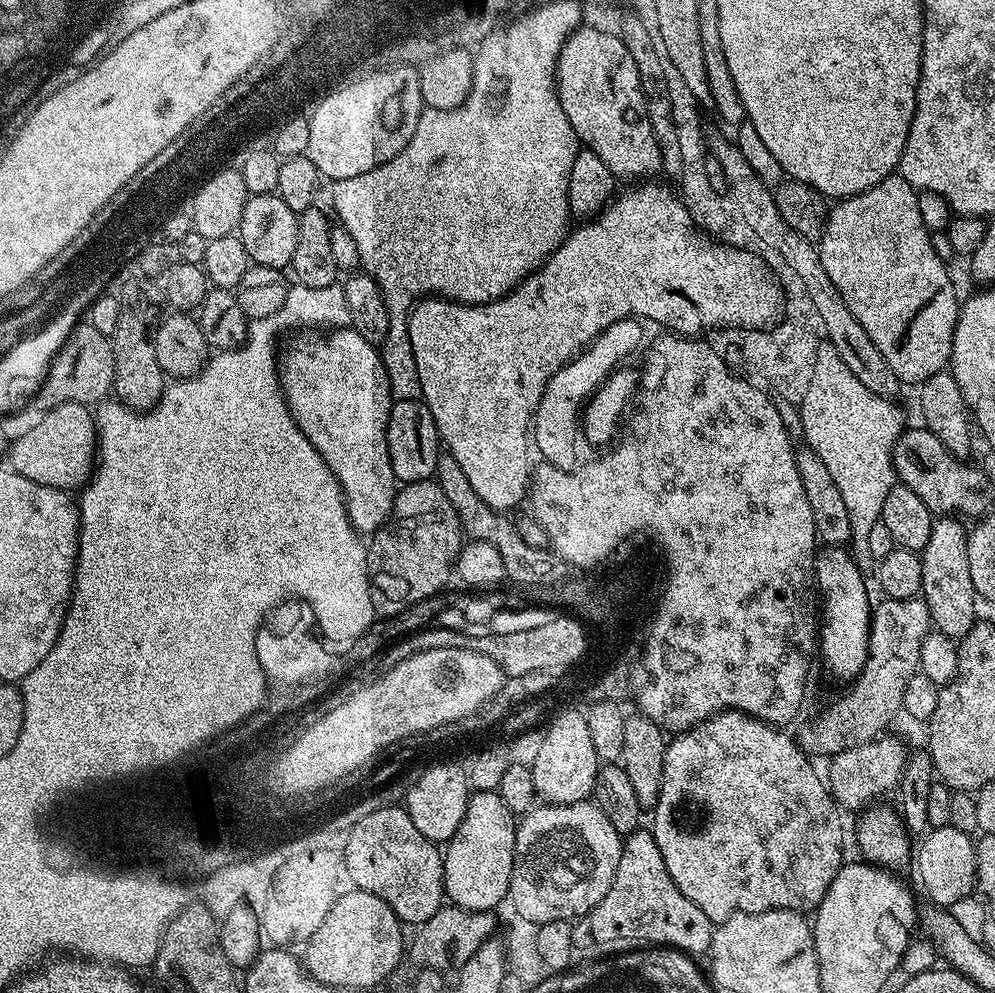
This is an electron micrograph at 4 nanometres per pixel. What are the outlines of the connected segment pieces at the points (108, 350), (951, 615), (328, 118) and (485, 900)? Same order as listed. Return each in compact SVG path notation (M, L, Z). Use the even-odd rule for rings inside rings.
M81 322L67 335L35 395L40 398L40 404L53 404L55 408L63 404L99 405L107 397L104 395L113 391L116 382L116 359L111 339L98 334L98 330L87 322Z
M949 514L939 517L930 530L930 542L920 553L922 562L922 599L928 606L932 628L957 642L978 623L976 604L978 597L974 582L970 582L970 561L966 559L969 529L965 521Z
M419 71L385 72L378 77L380 80L356 84L332 100L325 95L316 100L316 109L307 117L310 142L306 155L321 177L329 176L332 182L358 178L358 174L390 162L410 142L418 118L426 111Z
M473 791L469 795L466 814L462 814L462 826L454 830L454 834L446 841L446 847L442 852L444 894L455 907L464 908L468 912L492 912L504 903L510 886L510 870L514 862L517 823L517 817L508 809L506 802L502 802L499 791Z

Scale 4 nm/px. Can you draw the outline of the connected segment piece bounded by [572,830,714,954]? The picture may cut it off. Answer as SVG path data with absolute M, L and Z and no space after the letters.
M637 830L623 837L618 870L614 870L614 882L606 890L606 898L572 924L572 942L580 949L604 948L625 940L628 946L668 945L697 954L711 949L713 931L712 920L674 886L674 878L670 878L670 870L662 862L662 850L658 850L651 831Z

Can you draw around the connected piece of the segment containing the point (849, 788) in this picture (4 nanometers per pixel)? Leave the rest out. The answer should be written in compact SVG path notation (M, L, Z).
M885 734L868 744L850 750L842 750L837 756L827 761L826 783L828 791L840 805L841 809L856 808L863 810L875 805L883 796L897 791L900 786L900 775L904 770L906 751L892 734Z

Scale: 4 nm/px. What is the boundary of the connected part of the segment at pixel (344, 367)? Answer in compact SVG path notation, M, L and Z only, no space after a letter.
M350 326L337 328L335 330L325 331L323 334L300 334L297 340L292 340L288 344L288 349L283 349L282 355L278 360L278 368L280 373L280 388L284 391L284 400L288 404L290 414L294 418L294 422L302 430L302 434L306 438L310 438L310 442L314 446L314 450L318 450L320 457L326 462L328 469L338 478L340 483L339 491L342 493L344 506L348 511L348 522L356 528L357 533L371 534L377 532L388 520L388 516L392 512L394 506L394 498L398 491L398 481L392 463L390 462L390 454L388 453L388 419L390 418L390 410L394 403L392 399L392 391L390 390L390 382L386 378L386 370L384 362L380 359L377 345L366 342L366 338L362 338L362 334L358 334Z

